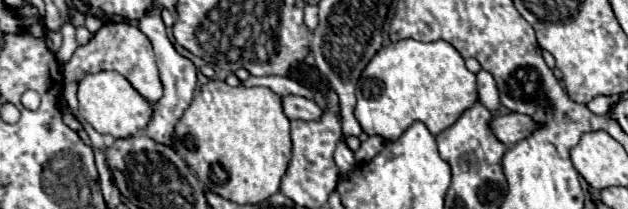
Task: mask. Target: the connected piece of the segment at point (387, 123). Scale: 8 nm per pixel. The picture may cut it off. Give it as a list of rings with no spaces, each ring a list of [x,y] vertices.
[[[409,38],[381,48],[365,66],[357,82],[355,118],[365,134],[385,140],[397,140],[415,120],[421,120],[437,136],[455,124],[461,112],[469,110],[475,102],[475,74],[465,68],[465,60],[449,42],[437,40],[425,44]]]

